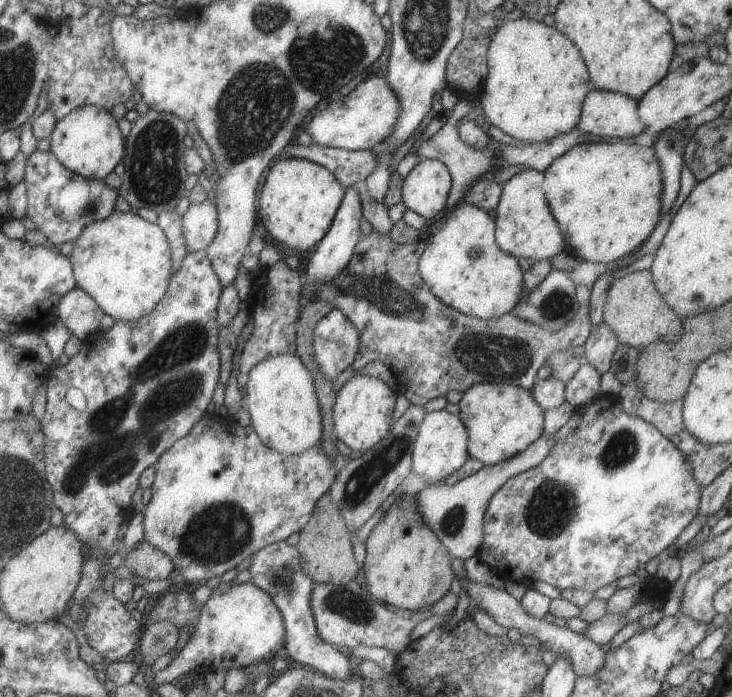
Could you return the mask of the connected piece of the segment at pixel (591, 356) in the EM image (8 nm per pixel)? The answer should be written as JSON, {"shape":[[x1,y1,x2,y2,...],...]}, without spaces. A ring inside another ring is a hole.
{"shape":[[607,324,595,326,583,344,582,363,593,366,599,374,607,372,616,345,615,334,609,330]]}

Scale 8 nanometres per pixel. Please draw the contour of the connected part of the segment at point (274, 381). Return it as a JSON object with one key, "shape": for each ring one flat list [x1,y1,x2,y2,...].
{"shape":[[297,355,267,356,252,366,242,400,249,413,250,426,263,446,285,456,297,456,320,444,322,416,313,377]]}

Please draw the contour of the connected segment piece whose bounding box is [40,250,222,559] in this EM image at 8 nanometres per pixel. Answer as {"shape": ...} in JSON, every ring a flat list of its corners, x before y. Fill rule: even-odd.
{"shape":[[204,251,187,252,183,256,183,260,179,262,179,268,172,272,165,294,161,296,161,300,157,302,157,306,149,314,136,321,114,320,114,324,107,330,107,333,95,331,87,335,81,339,79,350,71,358,68,358,65,365,56,365,49,372,50,375,45,388,45,412,40,420,41,432,44,436,45,480,51,486,52,507,57,508,62,513,65,526,69,527,79,537,82,544,91,548,92,556,95,556,95,558,101,559,103,556,111,556,119,550,122,544,117,540,119,538,119,526,122,522,129,520,134,512,131,498,138,487,138,476,145,468,153,466,159,455,165,452,173,442,185,436,193,428,193,424,205,414,205,408,212,400,213,391,218,383,221,364,217,352,219,326,217,326,216,321,216,308,221,289,219,280,213,272,211,261],[69,388,75,388,83,394,85,398,85,409,83,411,78,411,67,404,65,394,67,394]]}

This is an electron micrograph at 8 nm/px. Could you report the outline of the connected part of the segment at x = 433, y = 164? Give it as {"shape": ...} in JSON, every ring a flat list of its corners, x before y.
{"shape":[[421,160,402,179,402,202,407,209,429,220,444,210,451,183,452,178,442,162]]}

